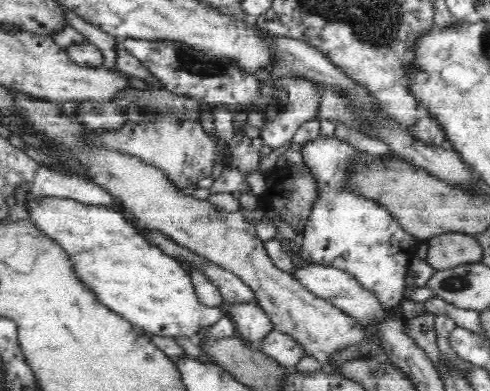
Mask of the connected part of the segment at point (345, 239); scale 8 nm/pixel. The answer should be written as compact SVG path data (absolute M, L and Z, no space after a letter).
M334 135L302 144L304 163L315 178L316 197L305 225L305 243L299 257L350 272L365 288L374 290L389 313L404 298L409 255L416 253L417 239L407 235L399 222L372 199L348 191L348 169L363 152Z

